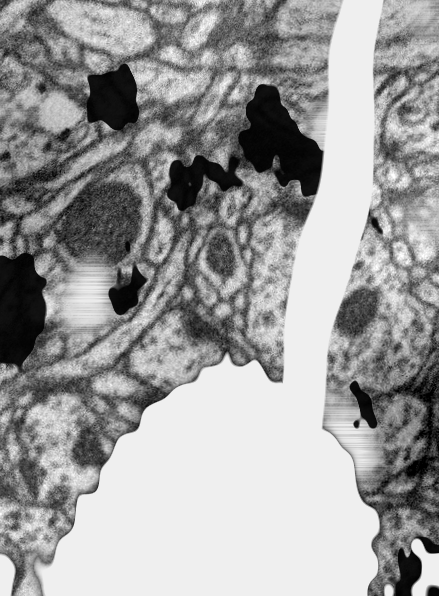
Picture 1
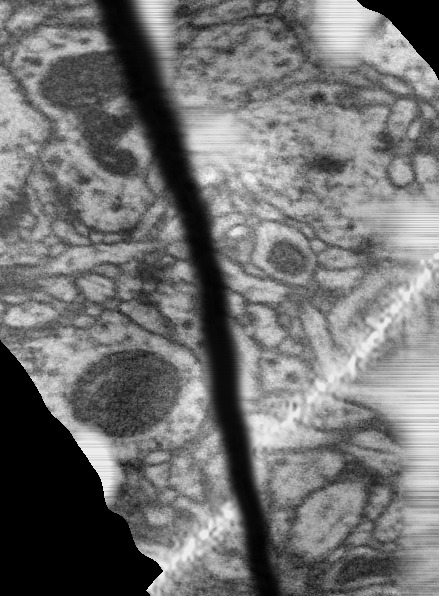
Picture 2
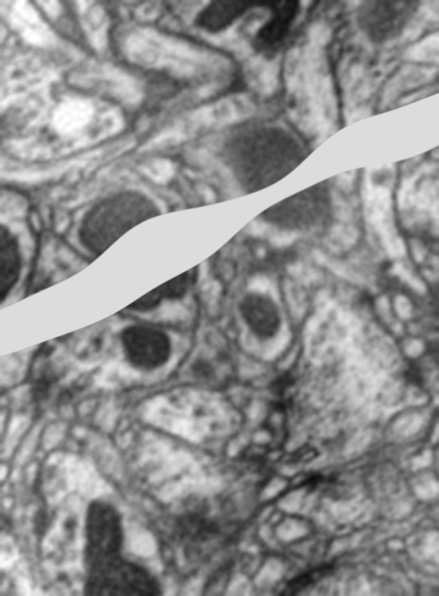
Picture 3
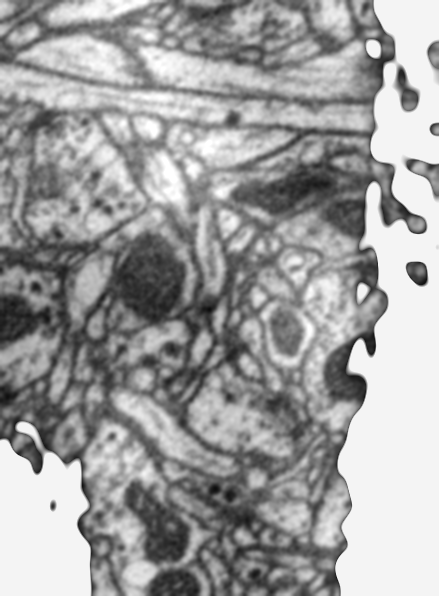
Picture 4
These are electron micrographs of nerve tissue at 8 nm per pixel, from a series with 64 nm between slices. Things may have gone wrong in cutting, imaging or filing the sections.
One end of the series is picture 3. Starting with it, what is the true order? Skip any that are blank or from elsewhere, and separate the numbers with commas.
3, 2, 1, 4

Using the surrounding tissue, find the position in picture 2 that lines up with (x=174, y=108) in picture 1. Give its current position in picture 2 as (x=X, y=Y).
(x=318, y=418)

